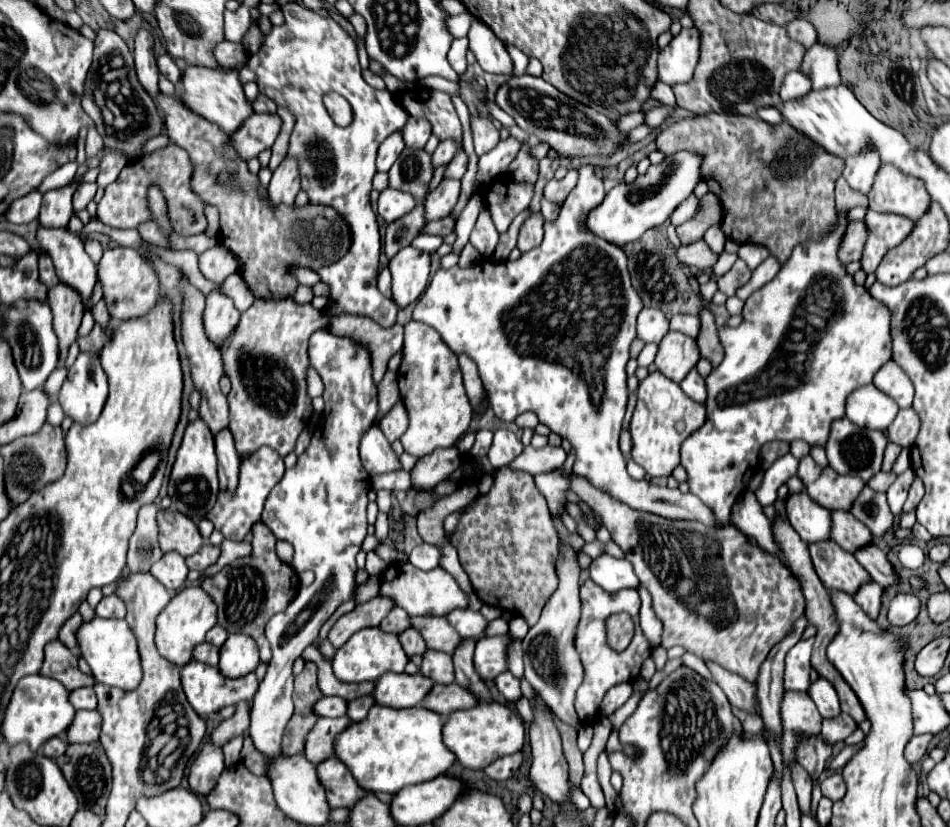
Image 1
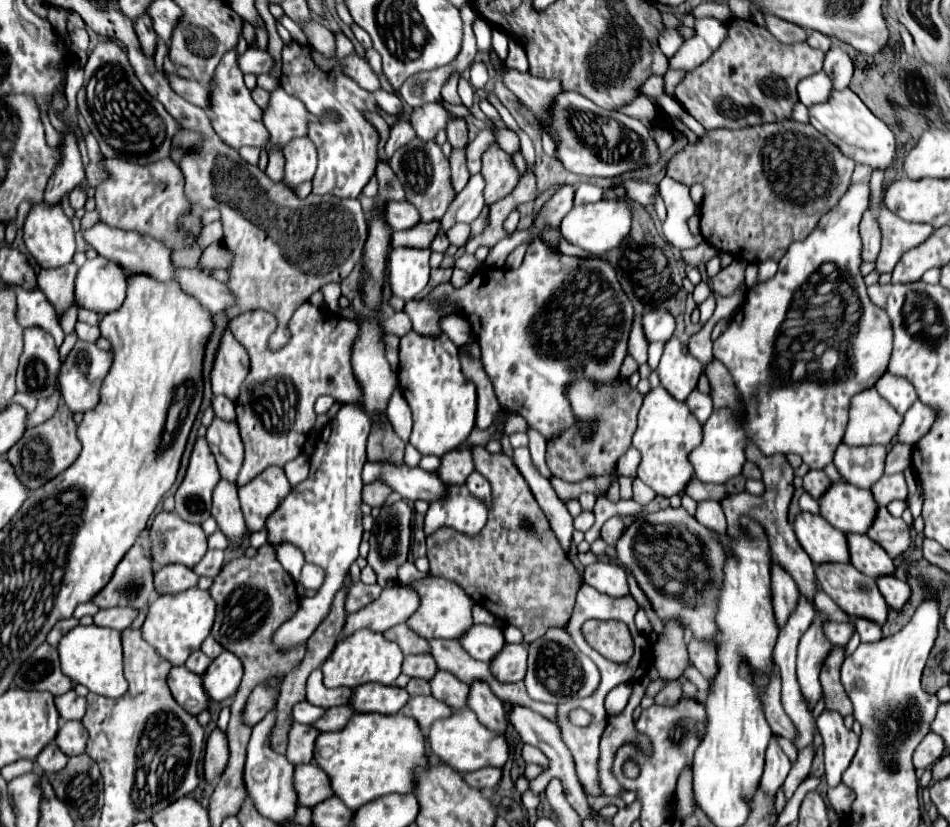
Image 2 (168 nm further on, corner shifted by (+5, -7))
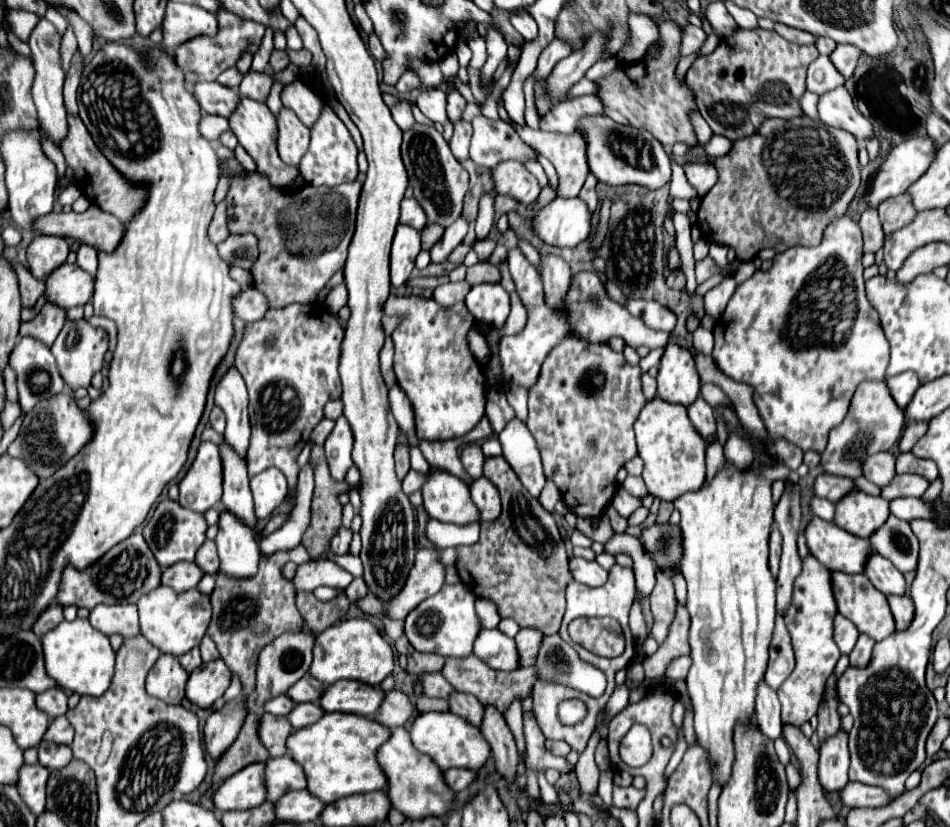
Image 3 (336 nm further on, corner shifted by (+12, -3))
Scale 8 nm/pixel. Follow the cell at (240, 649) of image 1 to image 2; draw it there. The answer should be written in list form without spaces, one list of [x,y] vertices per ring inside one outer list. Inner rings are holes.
[[[222,652],[204,672],[202,682],[210,702],[222,702],[236,694],[242,680],[242,664],[230,652]]]

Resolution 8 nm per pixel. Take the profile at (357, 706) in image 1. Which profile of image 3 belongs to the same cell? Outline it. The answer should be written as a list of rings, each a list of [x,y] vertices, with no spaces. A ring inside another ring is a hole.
[[[303,702],[303,704],[297,704],[287,718],[289,718],[291,726],[295,730],[299,730],[299,728],[315,724],[315,720],[319,720],[323,714],[325,714],[325,710],[321,708],[319,702]]]

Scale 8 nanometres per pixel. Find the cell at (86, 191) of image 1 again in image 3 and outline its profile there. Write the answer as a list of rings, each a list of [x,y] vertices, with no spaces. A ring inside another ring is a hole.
[[[67,186],[59,192],[59,202],[61,202],[61,206],[71,206],[79,196],[81,196],[79,186]]]

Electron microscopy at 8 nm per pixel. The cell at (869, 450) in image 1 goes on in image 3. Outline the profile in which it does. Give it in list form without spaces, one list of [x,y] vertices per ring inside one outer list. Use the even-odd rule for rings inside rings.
[[[877,452],[863,462],[863,476],[877,486],[885,486],[895,476],[895,456],[891,452]]]

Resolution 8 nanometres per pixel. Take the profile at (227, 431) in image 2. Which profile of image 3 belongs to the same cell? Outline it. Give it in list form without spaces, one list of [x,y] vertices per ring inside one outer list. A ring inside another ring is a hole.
[[[223,440],[219,444],[219,454],[223,462],[223,498],[221,504],[239,516],[247,526],[255,526],[257,518],[253,514],[253,498],[249,490],[249,476],[245,460]]]

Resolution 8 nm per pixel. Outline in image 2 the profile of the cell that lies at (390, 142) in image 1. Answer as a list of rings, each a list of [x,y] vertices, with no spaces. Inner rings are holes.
[[[404,114],[398,116],[398,120],[390,128],[390,138],[386,142],[386,156],[390,158],[396,152],[396,148],[400,148],[402,144],[408,144],[414,136],[416,136],[416,132],[414,132],[408,116],[404,116]]]

